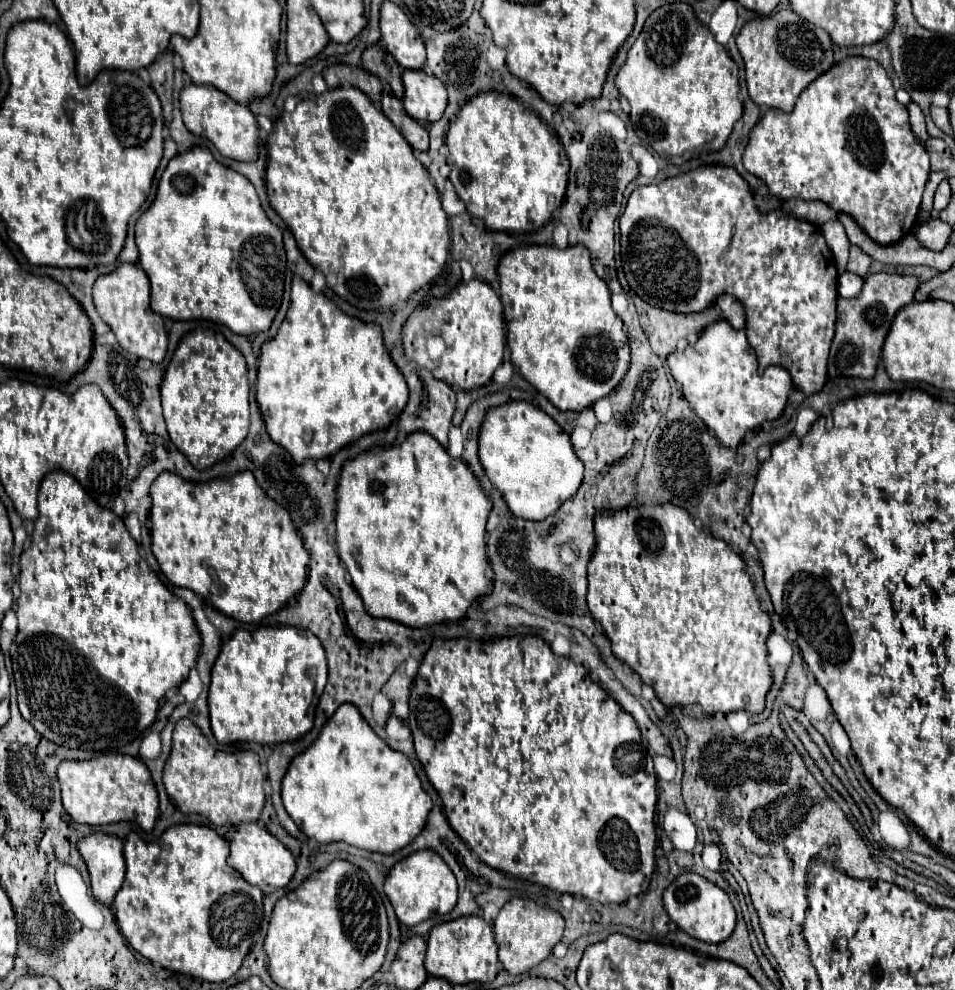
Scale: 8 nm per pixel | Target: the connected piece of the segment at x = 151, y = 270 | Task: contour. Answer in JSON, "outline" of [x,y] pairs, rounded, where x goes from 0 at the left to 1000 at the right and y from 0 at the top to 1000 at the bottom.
{"outline":[[[204,148],[204,151],[196,151],[187,157],[183,157],[169,183],[166,183],[166,191],[164,191],[164,199],[160,203],[160,207],[146,219],[143,227],[141,227],[141,245],[146,252],[146,268],[150,270],[150,274],[154,276],[156,284],[158,284],[158,312],[171,320],[179,320],[185,324],[198,324],[198,322],[219,322],[231,328],[238,328],[244,336],[248,338],[265,338],[271,334],[280,334],[284,330],[284,324],[294,308],[296,302],[296,282],[298,282],[298,252],[296,252],[296,241],[294,241],[294,231],[290,227],[286,227],[277,213],[273,211],[271,199],[267,195],[267,189],[263,187],[263,183],[259,179],[254,179],[252,175],[234,169],[231,165],[227,165],[221,157],[219,151],[215,148]]]}

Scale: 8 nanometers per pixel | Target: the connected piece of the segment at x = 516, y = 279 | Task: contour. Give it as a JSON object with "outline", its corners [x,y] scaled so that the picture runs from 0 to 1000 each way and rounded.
{"outline":[[[548,247],[531,254],[520,270],[525,306],[531,328],[531,351],[535,367],[566,399],[583,413],[606,415],[638,399],[659,371],[659,348],[650,322],[640,312],[640,296],[623,276],[610,247],[585,252],[581,247]]]}

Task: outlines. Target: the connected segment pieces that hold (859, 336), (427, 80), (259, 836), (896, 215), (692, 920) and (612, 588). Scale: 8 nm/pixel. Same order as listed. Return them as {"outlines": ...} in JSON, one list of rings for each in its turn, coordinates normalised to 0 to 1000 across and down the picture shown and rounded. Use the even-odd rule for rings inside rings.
{"outlines":[[[[914,276],[906,280],[904,296],[897,302],[876,300],[876,326],[874,340],[868,357],[868,379],[870,381],[902,381],[912,383],[923,359],[927,338],[933,330],[937,316],[956,304],[960,284],[954,278],[931,278]],[[923,308],[923,312],[920,312]]],[[[443,70],[422,72],[422,104],[426,114],[437,122],[460,122],[468,108],[468,90],[455,78]]],[[[252,831],[244,839],[240,856],[242,856],[240,874],[244,878],[248,878],[263,894],[271,896],[277,904],[286,902],[288,898],[298,896],[305,890],[305,886],[309,884],[309,868],[307,868],[305,860],[271,831]]],[[[889,58],[874,64],[868,74],[858,76],[858,80],[845,86],[828,114],[803,110],[784,134],[778,167],[784,175],[801,183],[807,197],[822,203],[864,203],[872,211],[893,217],[906,235],[923,247],[935,247],[952,237],[973,181],[973,159],[969,146],[956,140],[950,108],[939,104],[927,70],[908,58]]],[[[713,882],[696,900],[694,900],[694,914],[701,922],[701,928],[715,938],[719,944],[734,948],[738,953],[755,953],[759,951],[770,938],[770,918],[763,910],[763,904],[740,890],[730,882]]],[[[675,510],[675,516],[654,512],[648,516],[640,518],[625,518],[623,520],[623,559],[617,567],[615,573],[615,583],[617,583],[617,599],[615,599],[615,611],[619,617],[619,623],[629,629],[634,641],[640,647],[642,662],[648,664],[652,670],[657,670],[665,680],[671,682],[675,692],[682,692],[686,702],[696,710],[696,712],[734,712],[734,716],[742,722],[747,720],[765,720],[765,718],[786,718],[795,720],[799,718],[801,712],[801,702],[807,694],[807,680],[805,672],[801,668],[803,664],[803,654],[801,654],[801,643],[807,637],[805,631],[805,621],[797,615],[795,605],[791,601],[788,589],[784,581],[780,581],[778,565],[774,565],[772,559],[763,555],[763,551],[757,544],[751,544],[742,540],[740,536],[732,534],[726,526],[726,522],[717,516],[711,514],[709,510]]]]}

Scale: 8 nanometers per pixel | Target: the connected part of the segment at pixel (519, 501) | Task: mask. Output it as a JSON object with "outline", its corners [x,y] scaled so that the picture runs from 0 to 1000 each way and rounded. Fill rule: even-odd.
{"outline":[[[533,405],[510,415],[502,433],[502,464],[510,482],[531,506],[535,518],[554,526],[569,526],[579,520],[610,486],[610,468],[604,464],[596,439],[571,415],[550,405]]]}

